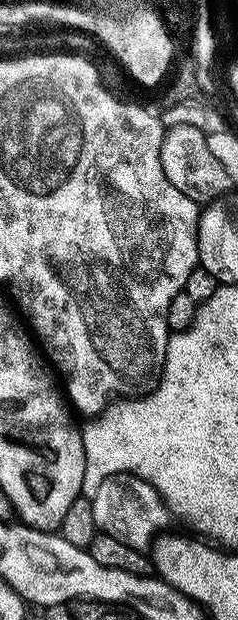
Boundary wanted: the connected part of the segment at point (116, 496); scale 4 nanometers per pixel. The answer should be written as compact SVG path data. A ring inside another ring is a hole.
M118 475L105 481L91 499L99 533L112 536L128 548L147 553L171 526L172 513L151 484L130 475Z

